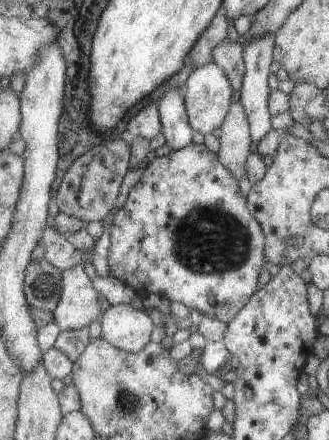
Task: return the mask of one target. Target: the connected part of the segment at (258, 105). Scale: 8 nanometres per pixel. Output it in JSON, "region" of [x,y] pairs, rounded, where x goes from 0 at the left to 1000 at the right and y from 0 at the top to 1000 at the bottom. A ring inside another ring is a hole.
{"region":[[[833,77],[769,84],[745,109],[748,170],[733,202],[729,232],[748,250],[757,282],[763,284],[763,314],[769,323],[790,323],[821,295],[830,295],[827,277],[833,264],[821,252],[818,225],[824,223],[815,177],[821,177],[821,150],[836,139],[839,86]]]}

